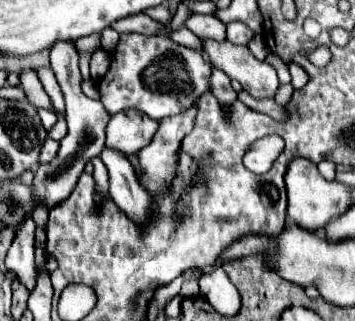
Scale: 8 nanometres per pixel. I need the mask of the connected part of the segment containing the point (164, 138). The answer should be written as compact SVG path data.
M196 101L190 109L184 109L182 113L178 113L178 115L174 115L174 117L162 119L156 137L152 137L152 141L138 151L140 167L142 167L142 173L144 173L142 179L140 179L140 183L142 183L142 187L144 187L150 195L156 197L156 195L164 195L164 193L168 191L168 185L170 185L170 181L172 181L172 177L174 177L174 173L176 173L176 149L178 149L182 137L186 137L186 135L192 131L196 113L198 113L198 101Z

